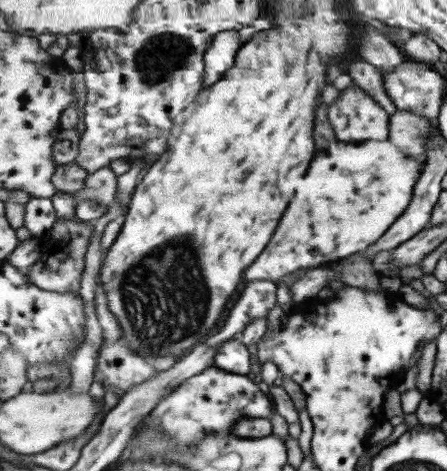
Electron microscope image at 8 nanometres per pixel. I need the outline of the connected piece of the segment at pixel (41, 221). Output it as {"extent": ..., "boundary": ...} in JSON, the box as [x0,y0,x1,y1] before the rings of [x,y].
{"extent":[25,197,59,237],"boundary":[[[32,197],[25,204],[25,228],[27,228],[34,237],[45,237],[59,219],[57,210],[53,204],[52,198]]]}

